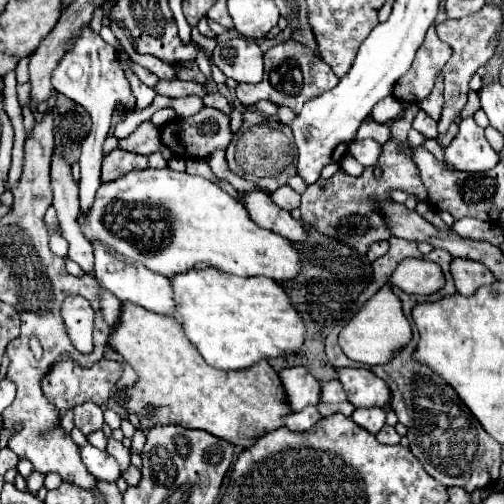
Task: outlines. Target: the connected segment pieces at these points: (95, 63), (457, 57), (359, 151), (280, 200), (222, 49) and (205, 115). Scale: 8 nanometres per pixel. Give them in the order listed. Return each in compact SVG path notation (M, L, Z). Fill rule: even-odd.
M85 25L83 33L77 35L77 41L73 41L73 47L69 45L69 53L61 59L61 65L57 65L57 71L53 71L53 87L69 97L71 101L83 105L83 109L89 111L93 125L87 135L87 139L81 145L81 181L79 181L79 197L81 197L81 209L89 209L95 193L101 185L101 161L103 161L103 141L107 137L107 131L111 127L111 115L117 109L117 105L125 105L125 109L135 107L135 97L131 91L131 85L125 77L125 71L121 69L115 49L105 43L91 25Z
M483 5L477 13L473 13L469 17L447 19L447 21L437 25L439 39L445 41L453 49L451 59L447 61L447 65L443 69L443 75L445 75L445 105L443 105L443 111L441 111L441 119L437 121L439 135L447 133L449 125L459 117L461 109L465 107L467 91L469 91L469 79L481 65L485 65L491 59L501 27L503 27L503 13L495 5Z
M363 139L363 141L353 141L349 145L349 153L363 165L363 167L373 167L373 171L377 173L375 165L381 153L381 145L373 139Z
M289 185L279 187L277 191L271 193L271 199L273 199L279 207L283 207L283 209L287 209L287 211L299 207L299 197L301 197L301 195L299 195L297 191L293 191Z
M231 37L217 41L213 61L225 77L237 83L259 83L263 79L263 51L253 39Z
M205 107L189 119L175 119L167 125L167 129L163 127L161 133L163 141L167 141L177 157L205 159L217 149L227 149L231 143L233 131L229 121L229 115ZM167 131L171 133L169 137Z

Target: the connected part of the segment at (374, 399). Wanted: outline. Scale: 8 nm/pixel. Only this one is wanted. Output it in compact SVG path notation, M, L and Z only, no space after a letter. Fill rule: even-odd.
M341 367L335 369L337 377L355 407L387 407L389 387L383 379L369 373L367 369Z

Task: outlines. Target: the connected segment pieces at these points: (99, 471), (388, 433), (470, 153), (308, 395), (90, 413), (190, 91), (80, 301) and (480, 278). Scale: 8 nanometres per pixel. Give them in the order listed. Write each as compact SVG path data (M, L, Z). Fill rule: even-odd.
M85 445L79 449L81 459L87 467L87 471L97 479L97 481L109 481L115 483L121 477L121 469L115 461L115 457L111 457L107 451L95 449L93 445Z
M383 425L381 431L379 431L375 437L377 437L377 441L383 443L383 445L397 445L397 443L401 441L399 433L395 431L395 427L389 427L389 425Z
M467 117L461 119L459 133L445 147L445 161L457 171L479 173L493 169L499 161L499 155L489 145L483 129L473 121L473 117Z
M289 367L279 371L285 389L285 401L291 411L301 411L307 405L317 405L321 383L305 367Z
M87 401L83 405L77 405L73 409L73 413L75 413L75 427L83 435L91 435L91 433L103 429L103 411L99 405Z
M173 79L173 81L159 81L155 91L159 95L167 95L167 97L187 97L187 95L197 95L197 97L205 97L209 91L203 83L197 81L181 81L181 79Z
M73 295L63 301L61 313L63 313L63 321L65 321L71 343L81 353L91 353L93 349L91 333L93 333L93 319L95 319L95 311L91 303L85 301L85 297Z
M453 259L451 277L461 295L471 295L477 291L477 287L489 285L495 281L493 273L489 273L485 265L481 265L479 261L469 261L469 259Z

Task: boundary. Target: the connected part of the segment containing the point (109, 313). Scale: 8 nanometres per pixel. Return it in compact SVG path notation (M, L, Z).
M101 289L101 311L103 311L105 321L107 321L111 327L113 327L113 325L117 323L117 319L119 319L119 309L121 309L121 301L119 301L115 295L111 295L109 291Z

